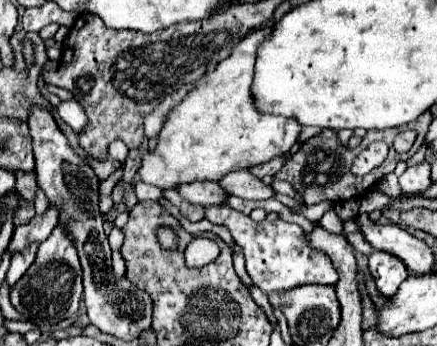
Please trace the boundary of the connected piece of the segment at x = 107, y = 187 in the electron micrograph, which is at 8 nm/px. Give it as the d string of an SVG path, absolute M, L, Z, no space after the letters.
M124 162L121 163L121 167L112 173L106 180L101 181L99 184L99 193L102 195L111 195L116 182L121 180L123 176Z

